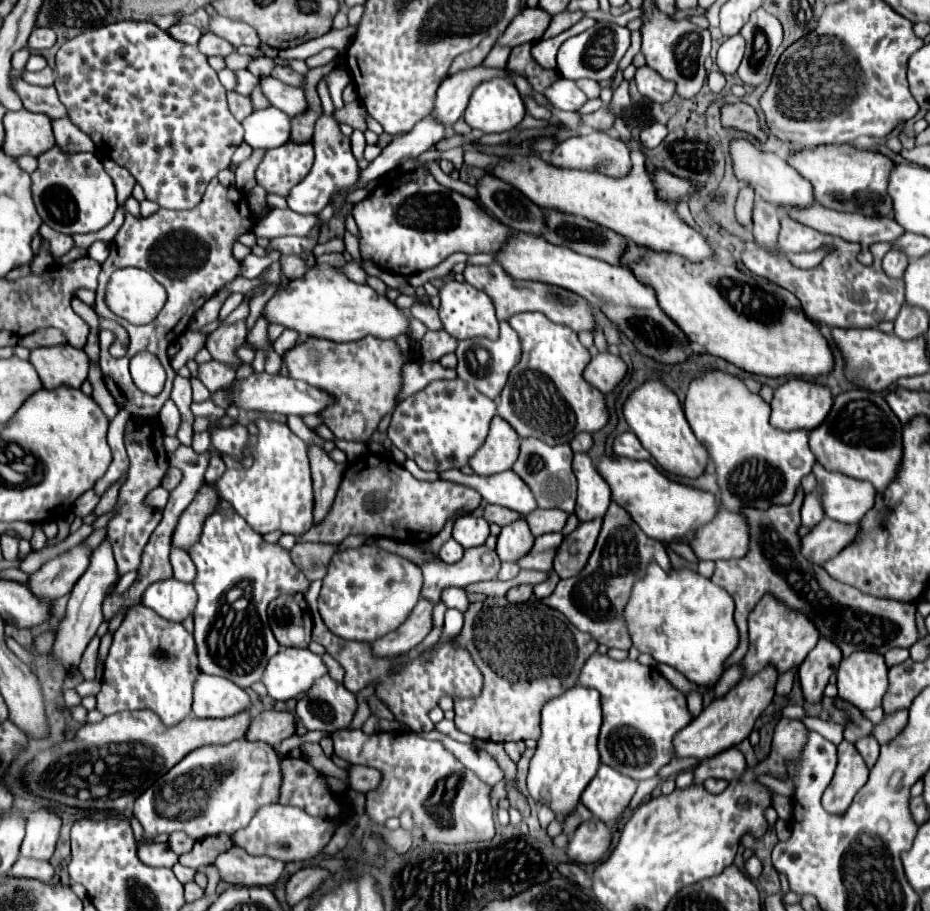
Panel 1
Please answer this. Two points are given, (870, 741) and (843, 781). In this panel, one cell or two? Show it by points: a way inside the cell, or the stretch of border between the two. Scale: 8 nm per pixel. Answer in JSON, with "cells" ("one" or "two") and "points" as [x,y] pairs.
{"cells":"two","points":[[855,744],[856,750],[860,753],[860,756],[862,756],[864,762],[866,762],[866,766],[868,766],[869,769]]}

